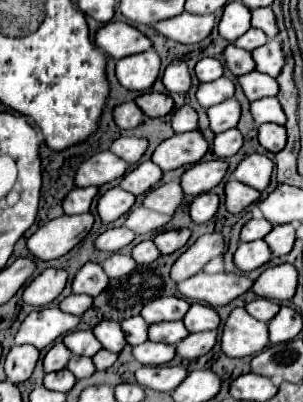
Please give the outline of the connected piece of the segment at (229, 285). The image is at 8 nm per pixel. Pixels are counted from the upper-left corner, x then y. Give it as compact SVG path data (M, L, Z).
M232 249L232 254L223 254L223 264L224 264L224 272L223 273L215 273L215 267L213 265L213 259L205 265L203 271L197 273L197 275L193 275L191 279L185 279L185 281L181 281L177 287L179 287L179 291L181 291L181 295L187 299L187 301L191 301L191 303L207 303L207 305L211 305L211 307L219 307L219 305L227 305L227 303L231 303L235 297L239 297L239 295L243 295L245 291L249 291L251 287L253 287L253 279L250 279L245 272L241 272L233 262L233 255L236 249Z

